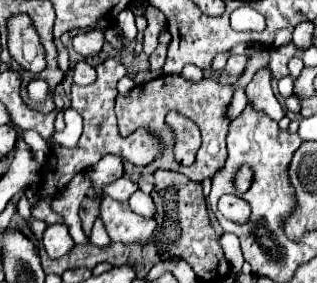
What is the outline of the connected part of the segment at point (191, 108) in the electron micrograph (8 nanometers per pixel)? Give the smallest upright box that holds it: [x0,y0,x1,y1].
[115,48,269,182]

